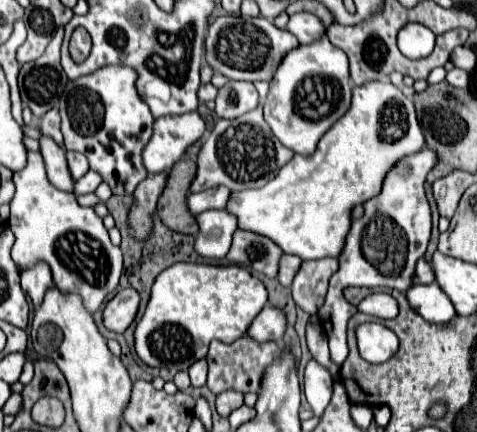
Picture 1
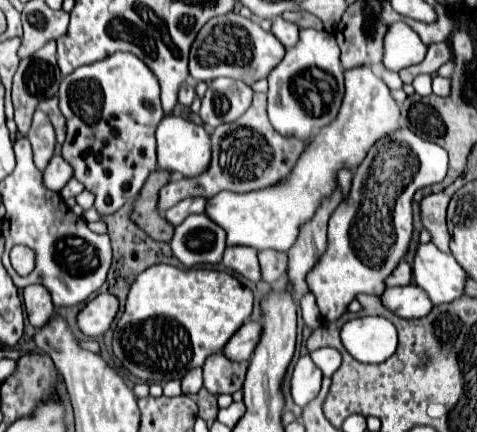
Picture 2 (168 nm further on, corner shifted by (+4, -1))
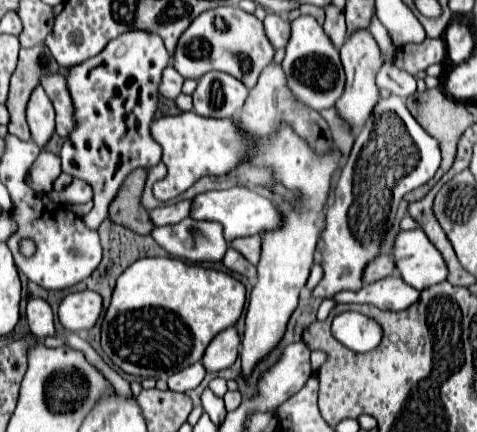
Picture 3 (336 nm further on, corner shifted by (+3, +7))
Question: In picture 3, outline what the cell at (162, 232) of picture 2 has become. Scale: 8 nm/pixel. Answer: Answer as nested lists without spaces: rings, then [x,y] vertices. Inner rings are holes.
[[[145,168],[133,170],[129,174],[129,180],[125,180],[125,184],[121,186],[121,192],[113,200],[113,204],[109,206],[109,218],[137,234],[149,234],[155,228],[149,212],[141,204],[145,180],[147,180]]]

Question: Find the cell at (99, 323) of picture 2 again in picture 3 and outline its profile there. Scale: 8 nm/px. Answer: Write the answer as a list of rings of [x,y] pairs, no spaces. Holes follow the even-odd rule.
[[[73,292],[67,294],[59,306],[59,322],[69,332],[91,330],[103,312],[103,298],[97,292]]]

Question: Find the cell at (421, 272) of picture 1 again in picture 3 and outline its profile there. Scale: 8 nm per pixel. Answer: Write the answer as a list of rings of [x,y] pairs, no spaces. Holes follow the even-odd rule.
[[[381,254],[381,256],[377,256],[377,260],[373,260],[367,266],[365,276],[363,276],[363,282],[365,284],[373,284],[373,282],[377,282],[381,278],[387,278],[387,276],[395,274],[395,268],[397,268],[395,266],[395,260],[391,256],[387,256],[387,254]]]

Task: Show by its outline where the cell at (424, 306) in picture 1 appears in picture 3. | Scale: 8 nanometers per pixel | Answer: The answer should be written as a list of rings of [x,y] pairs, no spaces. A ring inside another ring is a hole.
[[[387,276],[379,282],[367,284],[357,292],[341,292],[335,296],[337,302],[373,304],[381,310],[405,310],[419,300],[419,292],[405,284],[401,276]]]

